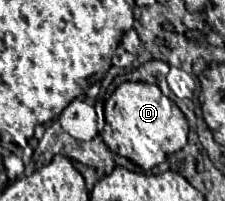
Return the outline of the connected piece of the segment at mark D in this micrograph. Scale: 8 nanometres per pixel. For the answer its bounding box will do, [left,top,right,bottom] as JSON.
[99,82,186,170]

